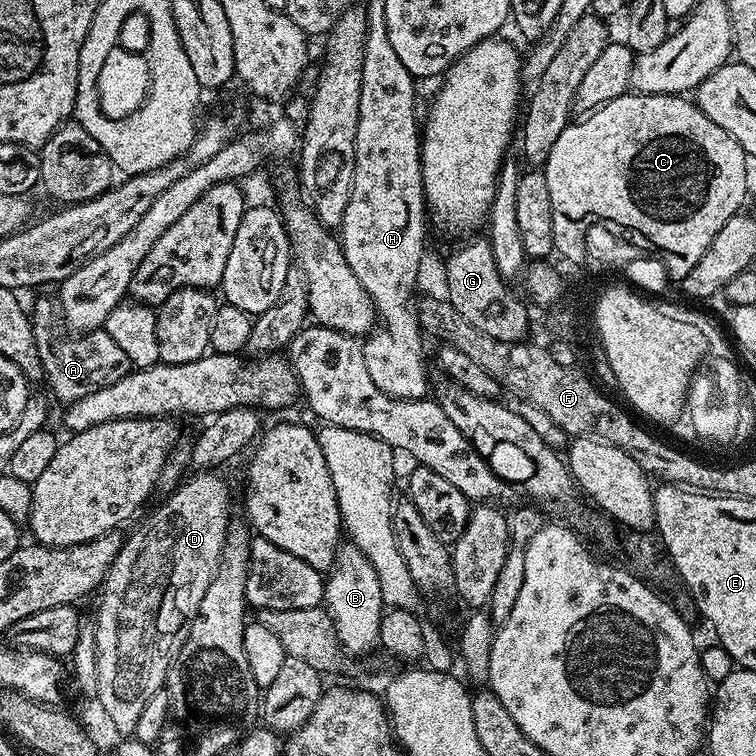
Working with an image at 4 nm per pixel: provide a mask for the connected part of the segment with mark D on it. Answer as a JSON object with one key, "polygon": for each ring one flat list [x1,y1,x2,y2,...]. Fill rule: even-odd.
{"polygon":[[198,470,171,493,165,504,160,504,136,529,127,533,118,558,104,579,100,609,96,612,97,678,94,695,100,699,108,720,120,734,135,733,138,718,146,702,165,687,168,667,176,659,176,652,190,634,192,619,206,598,206,586,220,566,220,551,228,539,228,484,216,470]]}

